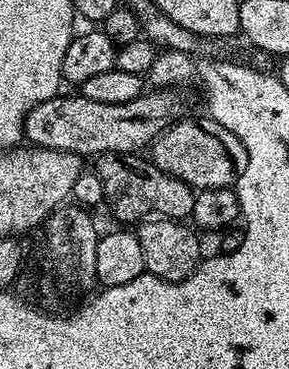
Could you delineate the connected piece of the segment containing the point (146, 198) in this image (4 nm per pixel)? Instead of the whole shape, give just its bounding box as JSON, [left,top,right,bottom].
[94,153,196,225]

